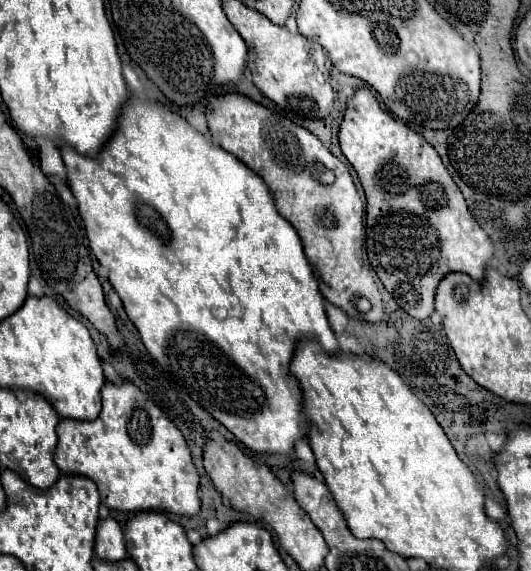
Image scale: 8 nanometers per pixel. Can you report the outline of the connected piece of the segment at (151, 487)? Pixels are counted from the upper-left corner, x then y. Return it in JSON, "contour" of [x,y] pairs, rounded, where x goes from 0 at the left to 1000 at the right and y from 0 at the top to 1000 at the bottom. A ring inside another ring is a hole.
{"contour":[[[198,671],[190,681],[194,716],[179,737],[137,737],[115,734],[107,744],[107,790],[104,814],[119,832],[156,832],[175,839],[186,853],[186,867],[205,891],[262,898],[262,895],[307,895],[318,902],[367,905],[375,898],[375,828],[360,807],[360,793],[337,751],[311,730],[311,723],[288,709],[288,702],[262,685],[250,671],[228,678]]]}

